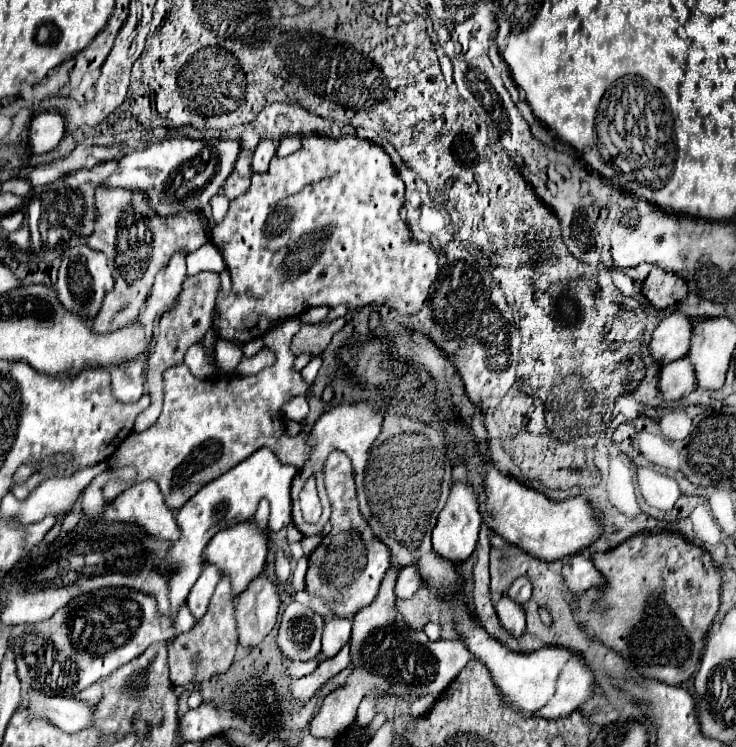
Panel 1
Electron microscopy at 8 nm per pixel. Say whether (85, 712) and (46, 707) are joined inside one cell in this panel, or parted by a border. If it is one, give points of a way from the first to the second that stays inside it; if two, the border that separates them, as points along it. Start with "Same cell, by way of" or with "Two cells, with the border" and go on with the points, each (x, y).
Same cell, by way of (65, 710)

